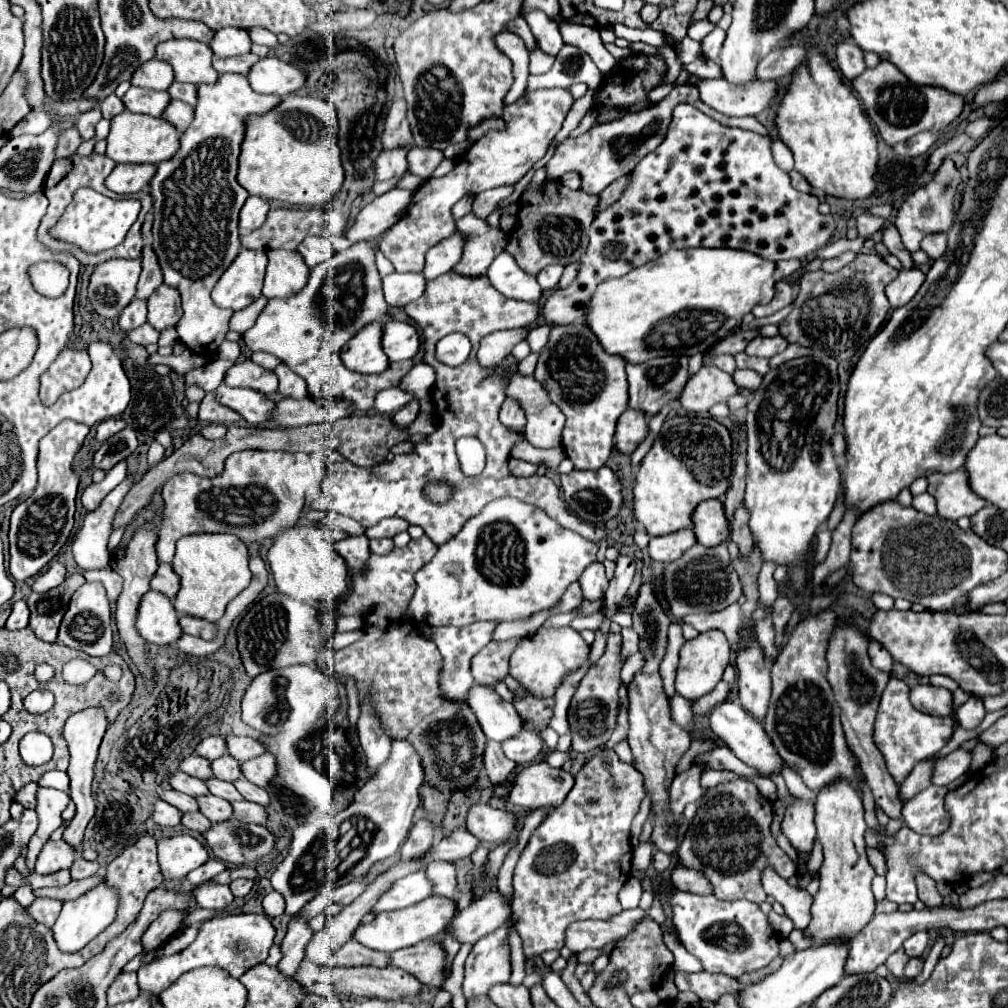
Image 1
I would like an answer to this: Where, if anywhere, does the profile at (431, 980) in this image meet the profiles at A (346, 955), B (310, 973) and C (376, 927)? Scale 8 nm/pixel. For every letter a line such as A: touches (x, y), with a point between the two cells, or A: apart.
A: touches (389, 959)
B: touches (411, 974)
C: touches (411, 945)

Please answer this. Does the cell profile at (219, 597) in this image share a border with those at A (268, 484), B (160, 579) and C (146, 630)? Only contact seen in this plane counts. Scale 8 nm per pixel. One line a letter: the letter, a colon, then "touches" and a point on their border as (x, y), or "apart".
A: touches (208, 532)
B: touches (179, 580)
C: touches (175, 609)

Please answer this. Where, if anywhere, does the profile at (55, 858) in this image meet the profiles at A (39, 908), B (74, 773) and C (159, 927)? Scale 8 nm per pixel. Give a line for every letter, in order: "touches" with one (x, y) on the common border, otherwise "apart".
A: apart
B: touches (70, 845)
C: apart

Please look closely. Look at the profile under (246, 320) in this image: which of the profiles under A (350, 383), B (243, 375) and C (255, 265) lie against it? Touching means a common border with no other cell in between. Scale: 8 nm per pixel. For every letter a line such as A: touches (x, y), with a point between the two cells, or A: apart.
A: touches (256, 318)
B: apart
C: touches (248, 305)

